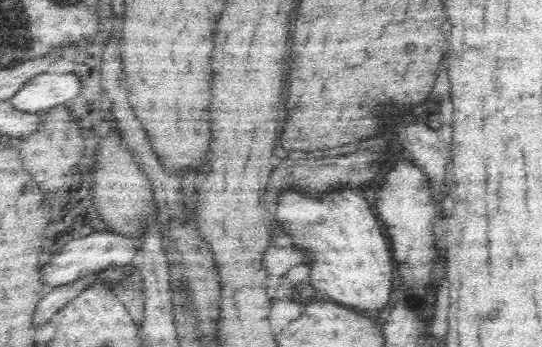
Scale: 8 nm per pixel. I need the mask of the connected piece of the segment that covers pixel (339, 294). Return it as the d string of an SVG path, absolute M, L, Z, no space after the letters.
M286 189L276 197L274 219L280 229L290 237L291 245L299 247L306 253L306 263L310 267L310 283L318 293L352 307L356 311L380 311L389 300L392 291L392 271L394 271L391 242L384 235L382 226L378 224L373 206L358 189L328 192L323 196L308 196L304 192Z

